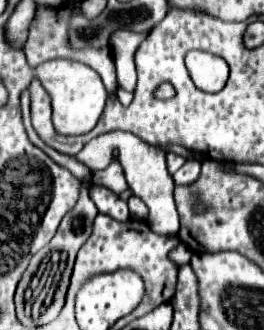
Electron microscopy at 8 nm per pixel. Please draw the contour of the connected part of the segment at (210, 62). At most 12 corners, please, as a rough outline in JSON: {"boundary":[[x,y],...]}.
{"boundary":[[192,50],[185,65],[204,92],[220,92],[228,78],[221,57]]}

